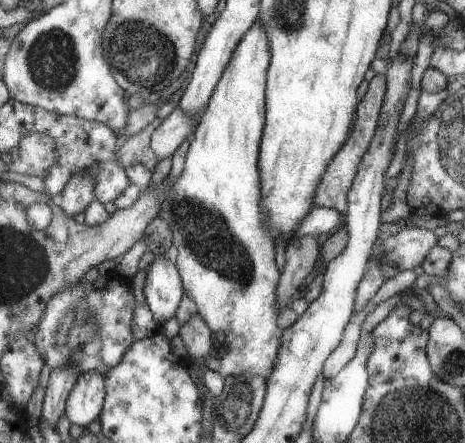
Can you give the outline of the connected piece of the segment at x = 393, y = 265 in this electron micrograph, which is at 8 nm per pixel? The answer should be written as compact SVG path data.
M417 226L400 229L394 235L372 243L367 263L372 263L372 259L379 263L384 281L395 278L400 272L421 266L428 251L437 245L436 238L432 231Z

